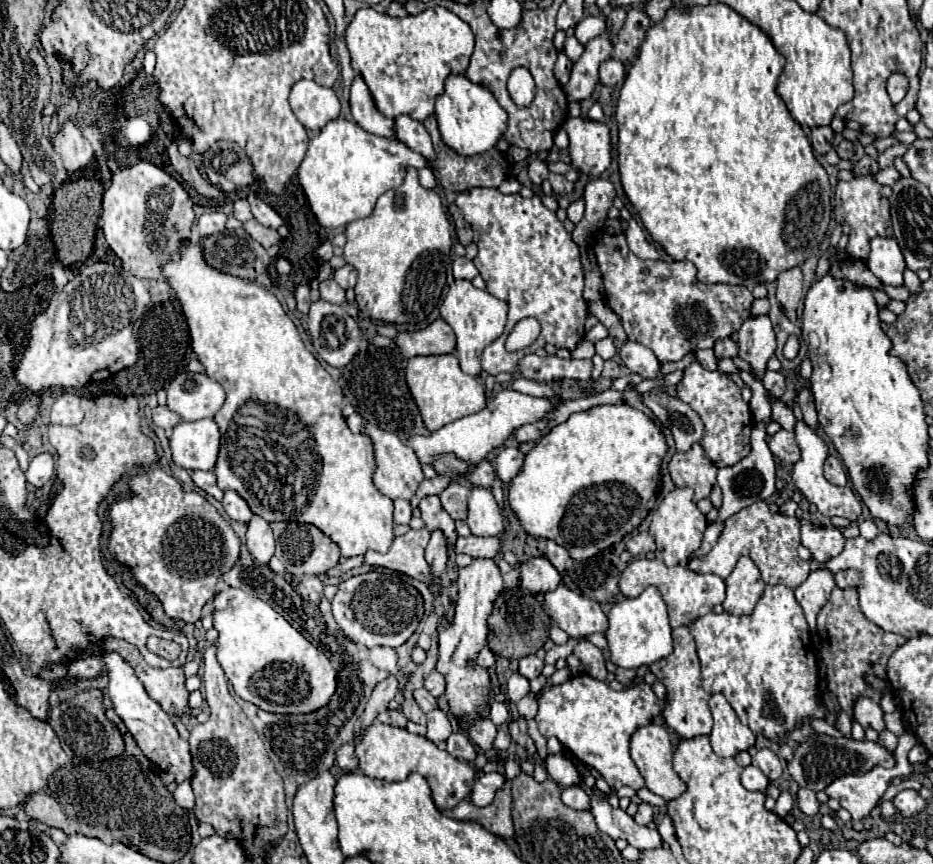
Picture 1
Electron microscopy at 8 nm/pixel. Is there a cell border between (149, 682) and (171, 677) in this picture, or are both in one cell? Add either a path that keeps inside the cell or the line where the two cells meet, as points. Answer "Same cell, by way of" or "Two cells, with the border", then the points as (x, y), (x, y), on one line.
Same cell, by way of (160, 680)

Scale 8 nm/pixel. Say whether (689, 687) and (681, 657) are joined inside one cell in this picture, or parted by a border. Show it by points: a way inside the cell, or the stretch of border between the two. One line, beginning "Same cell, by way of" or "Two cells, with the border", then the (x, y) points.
Same cell, by way of (681, 672)

